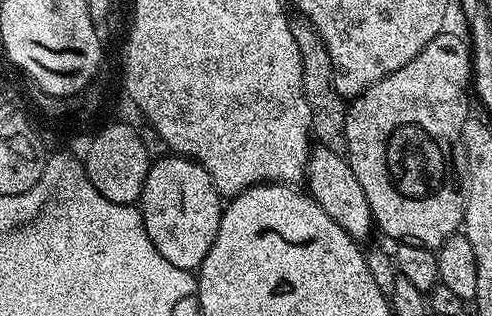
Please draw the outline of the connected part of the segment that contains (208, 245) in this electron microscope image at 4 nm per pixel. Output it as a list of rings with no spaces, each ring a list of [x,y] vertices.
[[[168,153],[162,159],[152,162],[149,173],[145,177],[143,195],[139,199],[138,208],[143,213],[143,224],[153,241],[157,245],[157,253],[177,265],[177,269],[194,272],[205,261],[209,249],[213,249],[213,241],[217,237],[217,229],[221,225],[221,217],[225,206],[218,189],[213,185],[209,172],[186,155]]]

